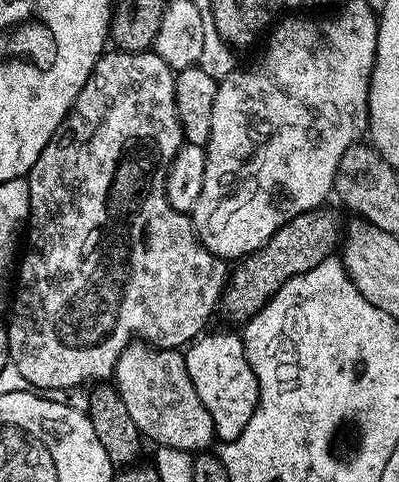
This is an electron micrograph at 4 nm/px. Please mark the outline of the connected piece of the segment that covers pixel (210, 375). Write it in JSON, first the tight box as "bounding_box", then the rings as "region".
{"bounding_box":[184,331,259,445],"region":[[[212,331],[198,335],[184,348],[185,368],[203,409],[211,413],[214,436],[229,445],[247,429],[247,421],[251,421],[251,413],[257,408],[259,385],[247,361],[244,338],[229,331]]]}

